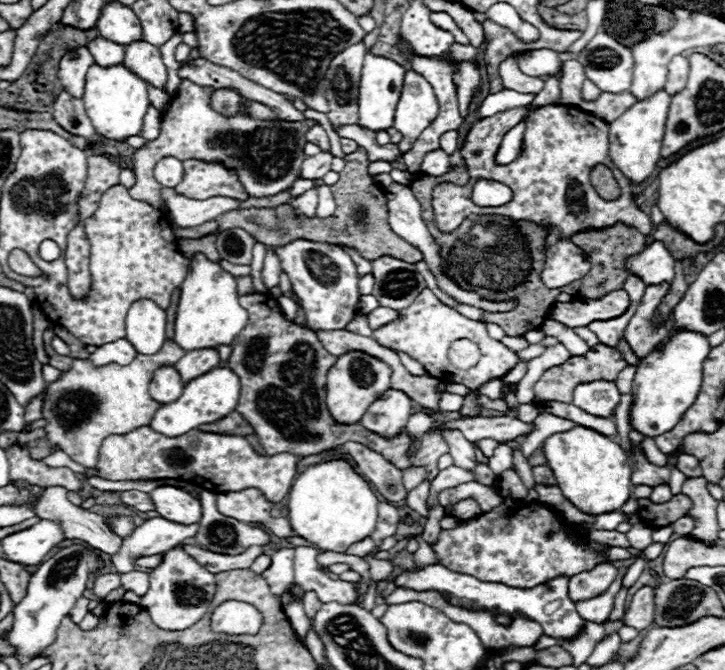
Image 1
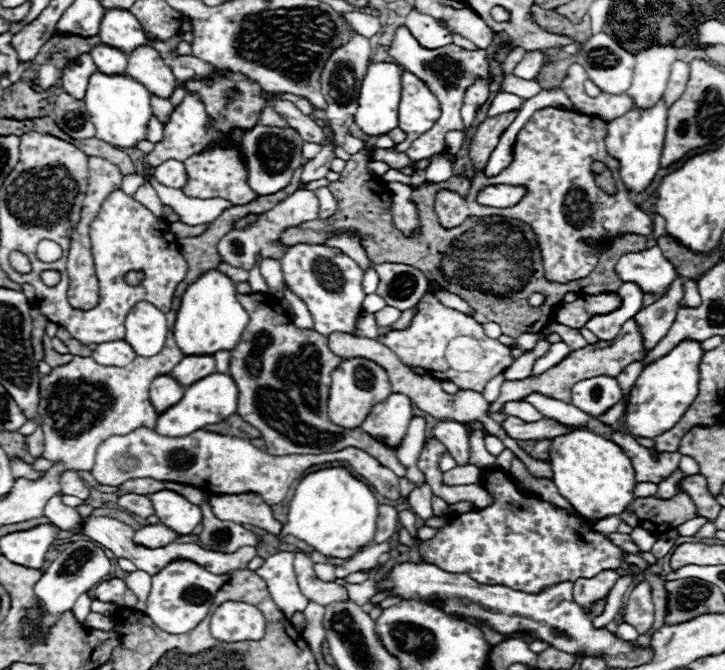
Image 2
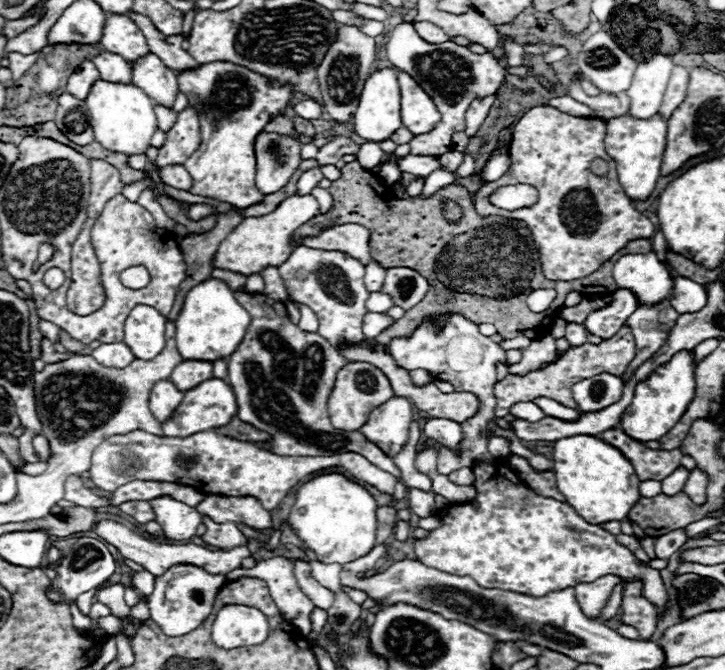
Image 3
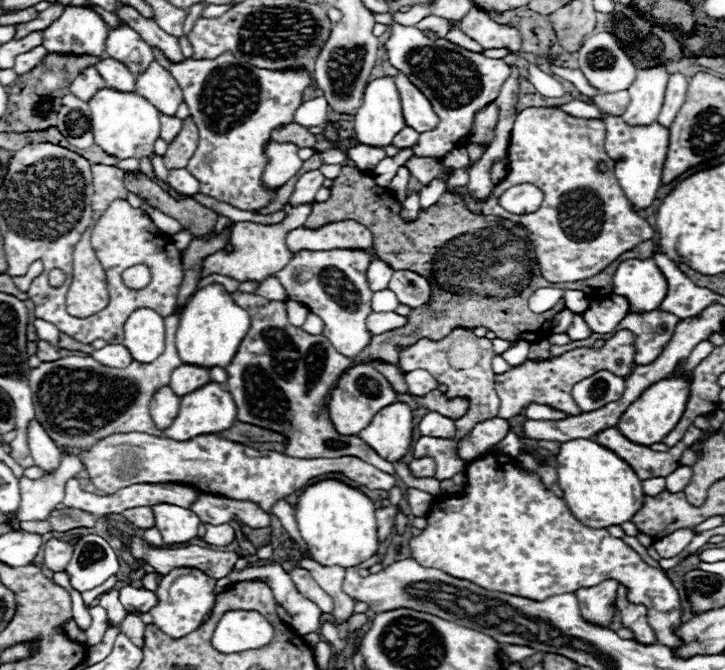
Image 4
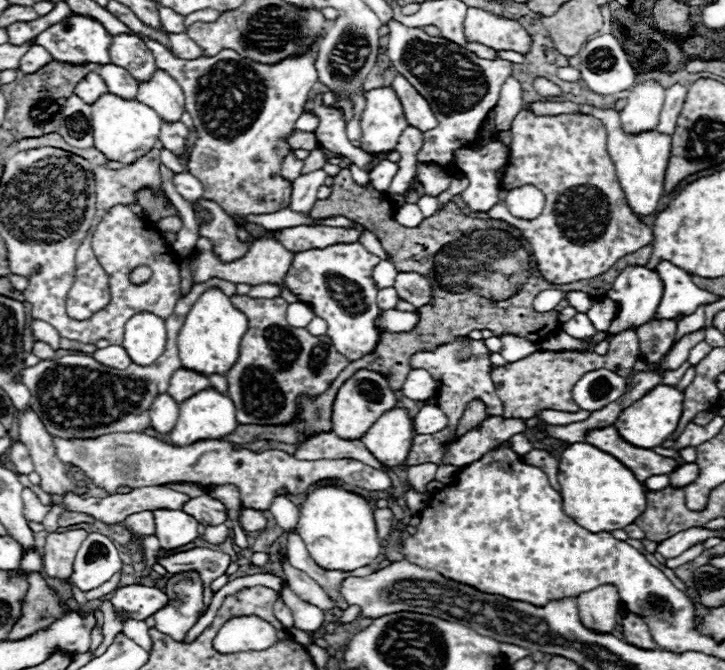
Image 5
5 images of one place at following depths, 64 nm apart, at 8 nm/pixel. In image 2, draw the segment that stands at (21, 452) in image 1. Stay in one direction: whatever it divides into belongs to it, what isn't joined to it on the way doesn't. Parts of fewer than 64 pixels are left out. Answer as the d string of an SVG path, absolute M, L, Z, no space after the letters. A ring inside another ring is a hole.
M12 462L12 474L16 478L30 478L30 480L36 480L42 476L42 472L32 470L30 464L24 464L24 462ZM64 472L62 480L60 480L60 486L62 486L62 492L66 496L76 496L82 502L86 502L90 498L90 490L88 490L86 482L76 472Z

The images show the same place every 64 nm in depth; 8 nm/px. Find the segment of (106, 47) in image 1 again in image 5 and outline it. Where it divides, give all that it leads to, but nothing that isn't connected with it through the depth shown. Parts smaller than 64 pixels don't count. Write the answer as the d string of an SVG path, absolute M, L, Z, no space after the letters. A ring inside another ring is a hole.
M106 64L100 66L102 80L108 84L108 92L124 98L124 100L134 100L138 94L138 82L120 66L114 64Z

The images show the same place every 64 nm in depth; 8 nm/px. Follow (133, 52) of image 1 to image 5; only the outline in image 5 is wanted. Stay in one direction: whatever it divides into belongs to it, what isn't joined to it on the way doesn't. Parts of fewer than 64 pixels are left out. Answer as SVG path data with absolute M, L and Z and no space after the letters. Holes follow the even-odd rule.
M156 70L154 78L148 84L138 86L136 100L148 104L152 110L156 110L160 120L168 124L180 122L182 114L186 112L184 92L164 70Z

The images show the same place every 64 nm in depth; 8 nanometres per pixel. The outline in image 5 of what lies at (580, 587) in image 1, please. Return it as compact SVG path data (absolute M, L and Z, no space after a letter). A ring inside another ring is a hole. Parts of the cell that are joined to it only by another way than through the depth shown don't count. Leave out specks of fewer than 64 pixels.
M610 584L578 596L580 622L594 632L610 634L618 624L616 622L618 612L620 612L620 600L616 588L612 588Z

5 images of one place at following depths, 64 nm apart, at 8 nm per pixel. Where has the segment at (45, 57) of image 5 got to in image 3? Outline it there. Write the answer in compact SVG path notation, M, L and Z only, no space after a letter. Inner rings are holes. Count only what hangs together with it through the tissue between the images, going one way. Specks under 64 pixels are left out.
M40 52L36 54L28 54L28 56L22 56L22 54L10 54L10 70L12 70L12 76L14 80L18 80L30 66L36 64Z

